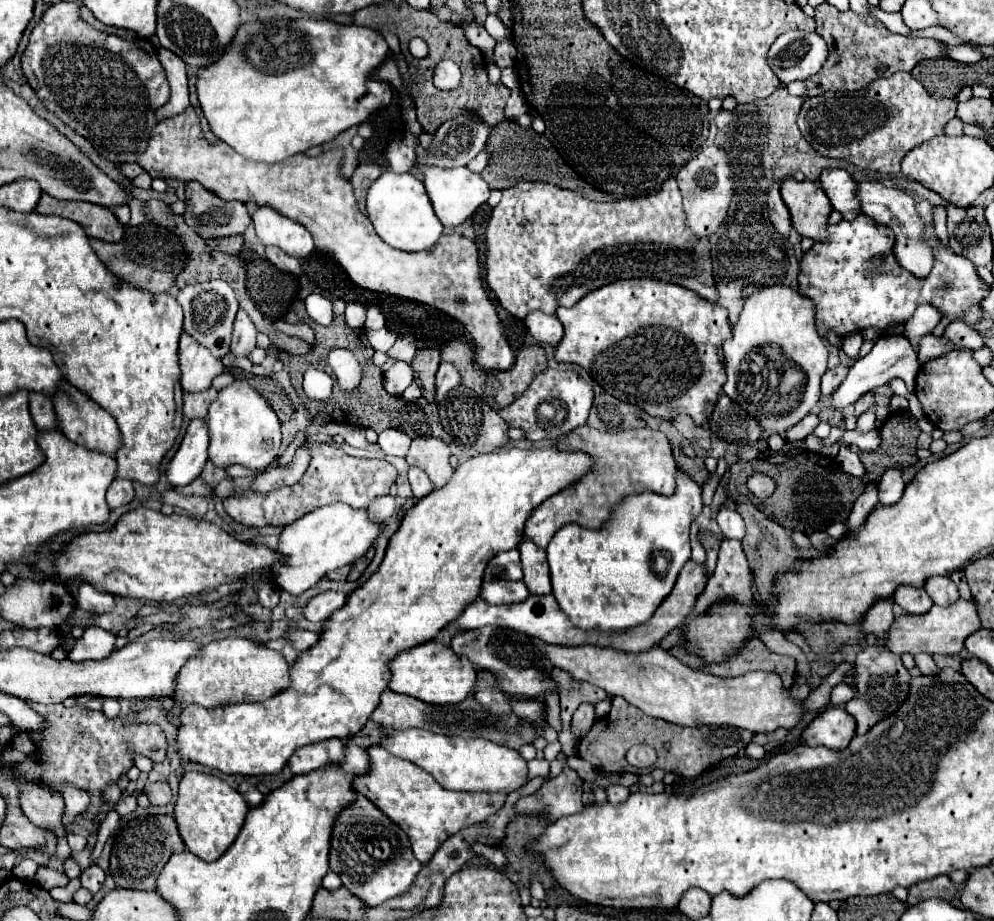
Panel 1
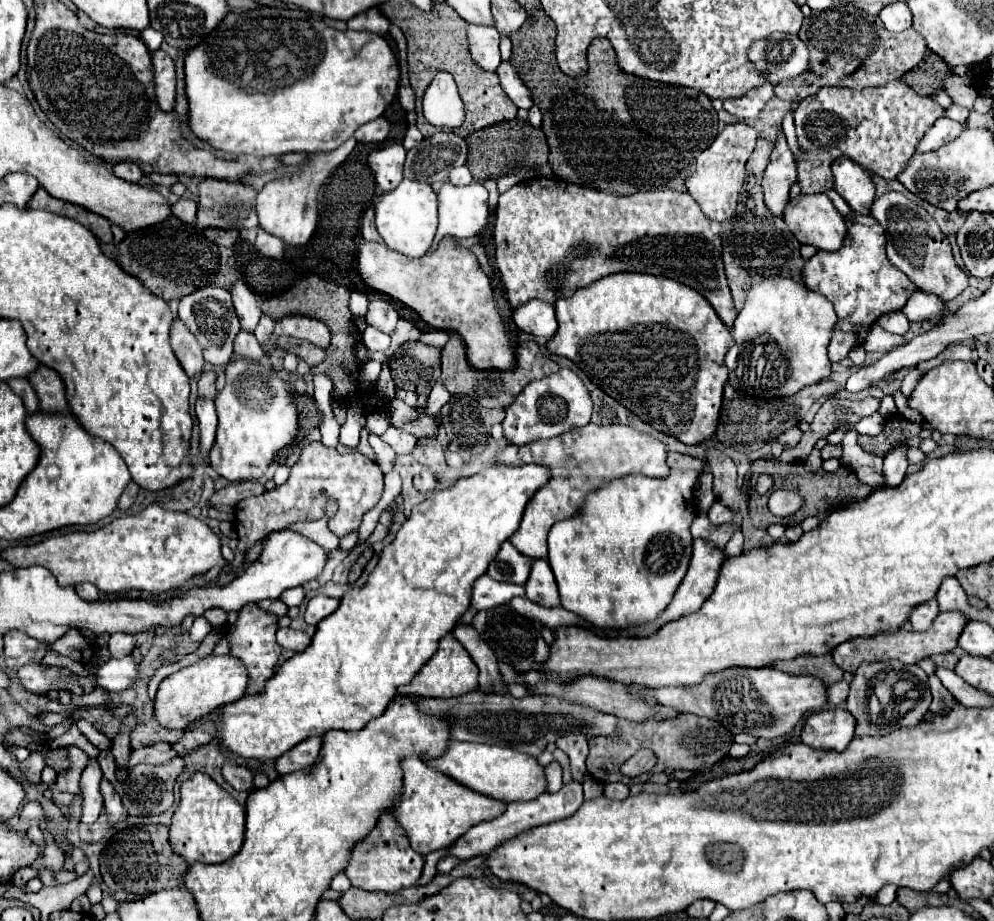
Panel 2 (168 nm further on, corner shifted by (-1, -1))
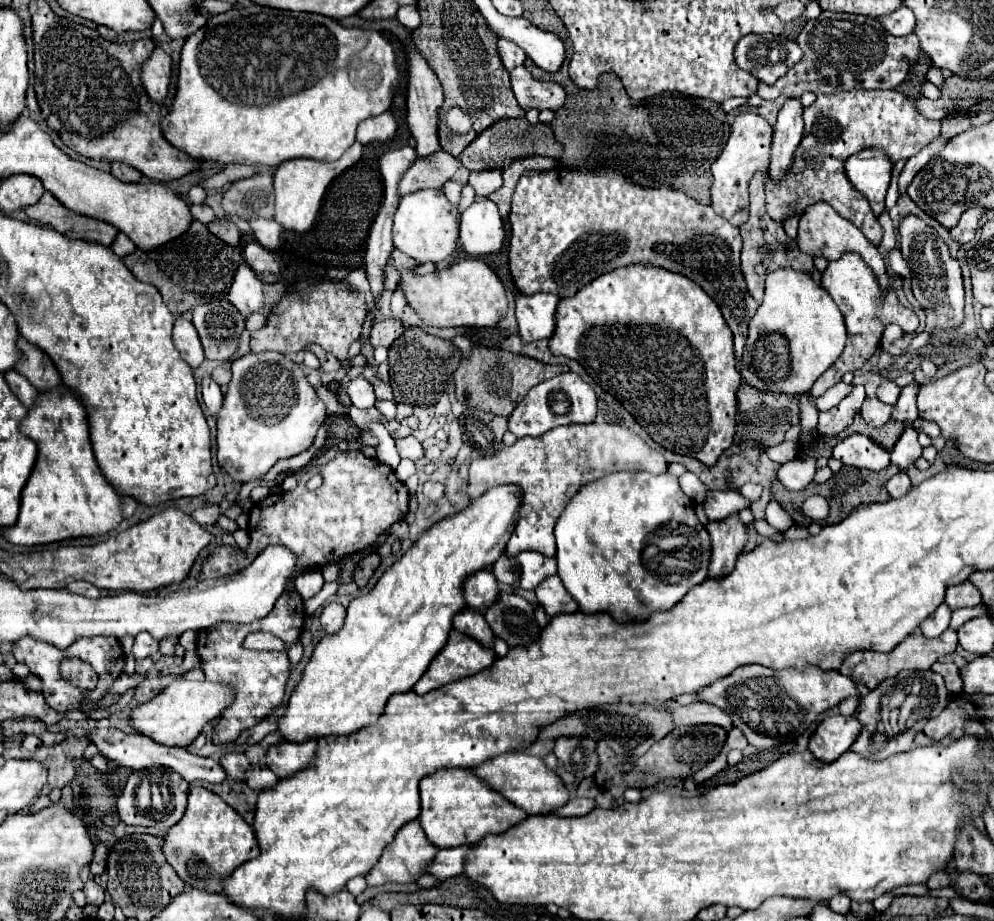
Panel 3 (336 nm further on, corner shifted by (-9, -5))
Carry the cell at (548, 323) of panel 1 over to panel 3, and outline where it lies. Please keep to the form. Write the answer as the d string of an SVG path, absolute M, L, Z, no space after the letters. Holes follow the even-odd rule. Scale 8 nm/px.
M549 292L515 296L515 314L517 314L523 342L549 338L553 334L557 302L559 302L559 296Z

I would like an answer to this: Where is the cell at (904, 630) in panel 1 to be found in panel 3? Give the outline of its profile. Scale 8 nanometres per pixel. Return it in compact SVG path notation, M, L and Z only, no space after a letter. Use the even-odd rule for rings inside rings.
M953 630L943 632L939 638L925 638L925 636L913 636L911 634L901 644L897 644L895 650L891 650L887 654L881 654L881 652L853 652L853 654L849 654L839 672L849 676L853 682L859 682L871 690L871 688L877 688L877 684L881 684L885 678L897 676L897 672L903 668L927 670L941 656L955 652L955 648L957 648L957 632L953 632Z

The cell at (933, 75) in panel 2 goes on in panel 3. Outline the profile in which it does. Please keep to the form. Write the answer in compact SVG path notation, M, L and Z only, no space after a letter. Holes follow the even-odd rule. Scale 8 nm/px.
M921 52L919 58L917 58L917 62L913 64L913 68L909 68L905 80L897 86L897 90L901 90L909 98L921 96L921 86L927 80L927 70L929 68L931 68L931 60L927 60L927 56Z

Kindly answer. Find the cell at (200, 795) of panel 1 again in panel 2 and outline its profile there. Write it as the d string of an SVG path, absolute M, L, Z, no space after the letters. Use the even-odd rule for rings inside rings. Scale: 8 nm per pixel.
M195 772L181 784L181 802L173 814L169 830L173 850L181 854L187 864L225 862L241 850L245 832L245 808L213 778L203 772Z

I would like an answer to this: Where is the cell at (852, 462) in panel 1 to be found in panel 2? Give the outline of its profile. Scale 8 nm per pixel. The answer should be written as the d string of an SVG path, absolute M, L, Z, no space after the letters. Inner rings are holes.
M857 468L855 470L855 474L857 474L857 478L859 478L859 482L863 482L863 484L869 484L869 486L875 486L875 484L885 484L885 480L881 482L881 476L873 470L873 468Z

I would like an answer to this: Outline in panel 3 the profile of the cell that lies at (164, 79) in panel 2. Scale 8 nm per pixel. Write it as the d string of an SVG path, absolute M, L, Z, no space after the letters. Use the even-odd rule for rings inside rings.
M155 48L141 66L141 82L153 102L163 102L167 98L171 78L171 58L161 48Z

